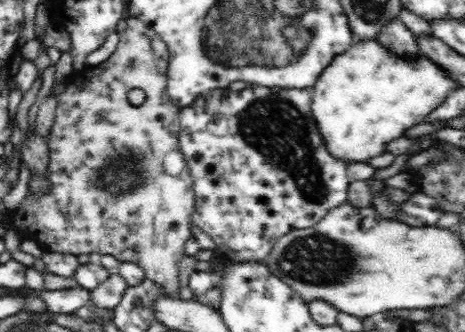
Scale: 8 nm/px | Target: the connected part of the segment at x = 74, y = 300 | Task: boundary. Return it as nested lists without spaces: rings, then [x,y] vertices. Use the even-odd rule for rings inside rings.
[[[78,285],[73,288],[45,290],[40,298],[47,304],[49,312],[74,314],[91,299],[91,295],[89,289]]]

